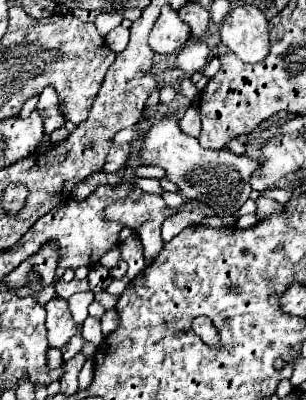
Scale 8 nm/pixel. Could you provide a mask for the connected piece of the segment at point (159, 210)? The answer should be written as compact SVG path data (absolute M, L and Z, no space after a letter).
M129 181L129 185L131 193L125 199L119 199L117 203L105 207L103 215L107 221L115 221L129 227L141 239L145 259L155 259L163 249L161 223L171 217L175 209L169 209L163 197L141 191L137 183Z

